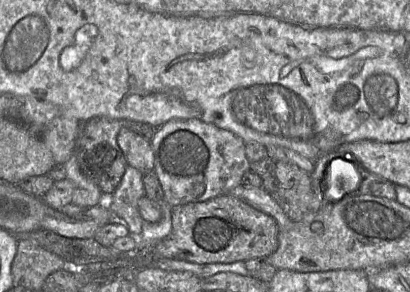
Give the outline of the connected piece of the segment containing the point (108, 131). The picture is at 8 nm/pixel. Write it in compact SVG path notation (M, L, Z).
M102 116L93 117L85 123L80 123L78 127L74 155L82 173L97 186L104 199L115 191L128 165L117 143L117 135L121 128L130 129L149 141L157 129L143 122L129 119L111 119Z

